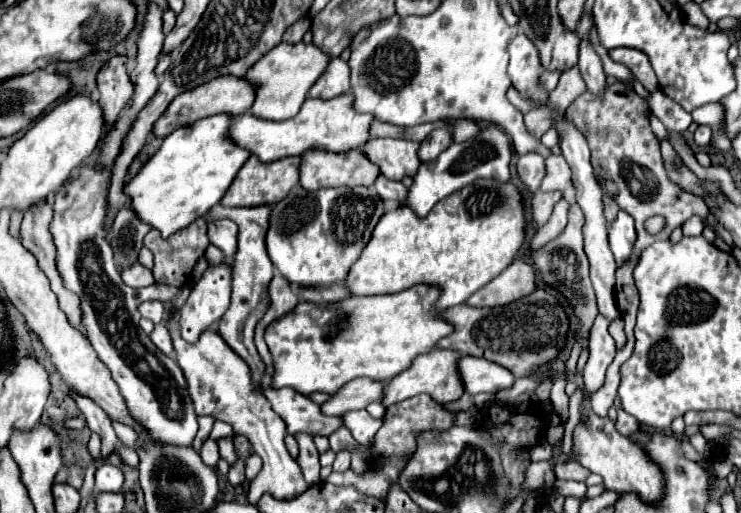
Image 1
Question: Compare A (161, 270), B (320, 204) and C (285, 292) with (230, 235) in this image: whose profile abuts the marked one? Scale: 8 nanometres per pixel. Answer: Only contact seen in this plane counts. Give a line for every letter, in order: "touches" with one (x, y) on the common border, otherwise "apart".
A: touches (206, 232)
B: apart
C: apart

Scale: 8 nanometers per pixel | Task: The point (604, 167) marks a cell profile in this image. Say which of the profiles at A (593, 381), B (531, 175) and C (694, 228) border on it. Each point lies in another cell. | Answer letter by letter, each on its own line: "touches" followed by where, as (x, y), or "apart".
A: touches (605, 376)
B: apart
C: touches (694, 215)

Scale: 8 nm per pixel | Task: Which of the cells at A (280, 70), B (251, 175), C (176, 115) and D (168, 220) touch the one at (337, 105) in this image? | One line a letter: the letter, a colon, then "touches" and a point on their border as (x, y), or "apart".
A: touches (281, 119)
B: touches (275, 159)
C: touches (243, 113)
D: touches (235, 141)

